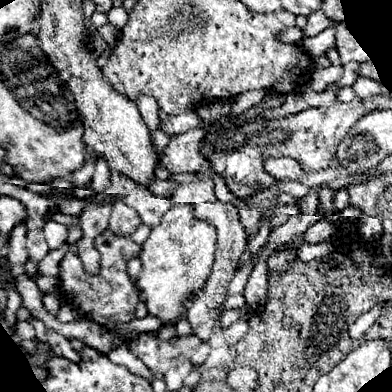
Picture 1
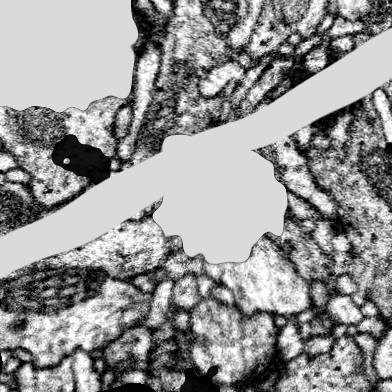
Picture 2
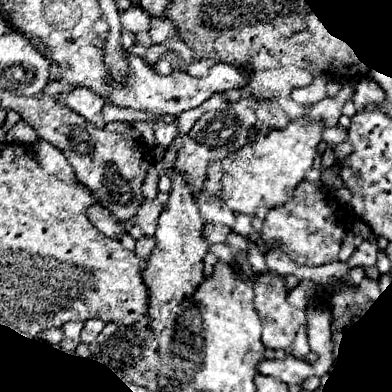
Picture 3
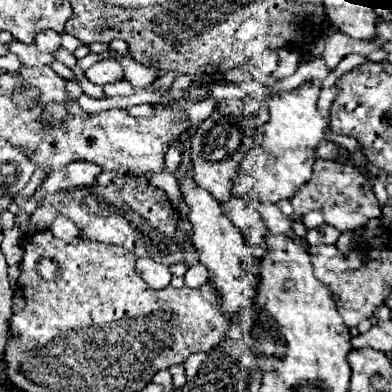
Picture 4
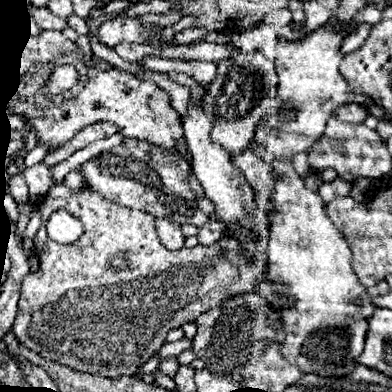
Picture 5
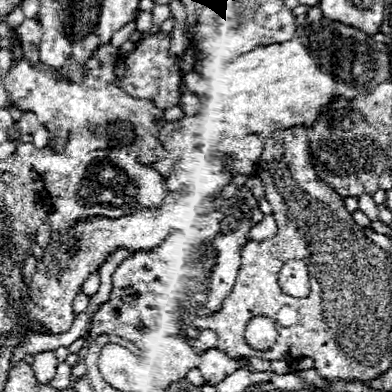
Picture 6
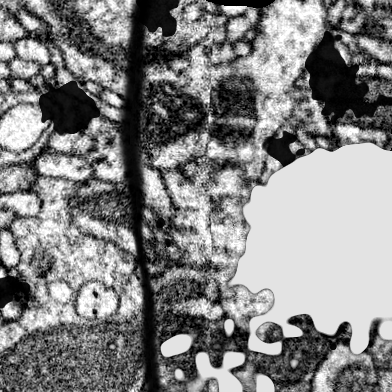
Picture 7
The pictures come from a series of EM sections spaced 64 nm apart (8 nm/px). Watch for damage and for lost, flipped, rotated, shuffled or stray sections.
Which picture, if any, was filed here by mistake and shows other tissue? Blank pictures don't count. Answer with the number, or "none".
none

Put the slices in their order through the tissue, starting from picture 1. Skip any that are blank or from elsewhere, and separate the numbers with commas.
1, 2, 3, 4, 5, 6, 7

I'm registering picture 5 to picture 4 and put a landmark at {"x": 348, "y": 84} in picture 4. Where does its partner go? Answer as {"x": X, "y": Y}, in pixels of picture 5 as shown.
{"x": 360, "y": 42}

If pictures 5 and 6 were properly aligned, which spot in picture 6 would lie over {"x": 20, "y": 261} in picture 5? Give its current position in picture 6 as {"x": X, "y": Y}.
{"x": 303, "y": 376}

